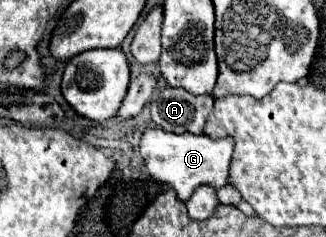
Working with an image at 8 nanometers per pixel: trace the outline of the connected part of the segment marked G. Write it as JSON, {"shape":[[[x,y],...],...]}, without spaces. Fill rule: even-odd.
{"shape":[[[147,129],[141,137],[139,149],[151,177],[159,183],[173,187],[177,199],[187,201],[193,189],[199,185],[209,185],[215,189],[225,185],[225,177],[229,175],[233,141],[229,141],[229,137],[213,141],[211,137],[205,135],[191,135],[191,133],[175,135],[175,133],[165,133],[163,129]]]}

